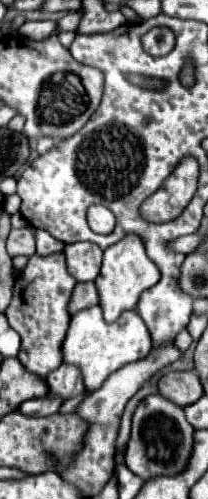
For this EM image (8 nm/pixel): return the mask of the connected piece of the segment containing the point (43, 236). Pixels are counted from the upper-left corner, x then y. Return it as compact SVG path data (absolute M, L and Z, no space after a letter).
M35 231L37 233L37 255L45 257L45 255L53 255L57 251L63 251L63 243L57 241L55 237L51 237L49 233L45 231Z

